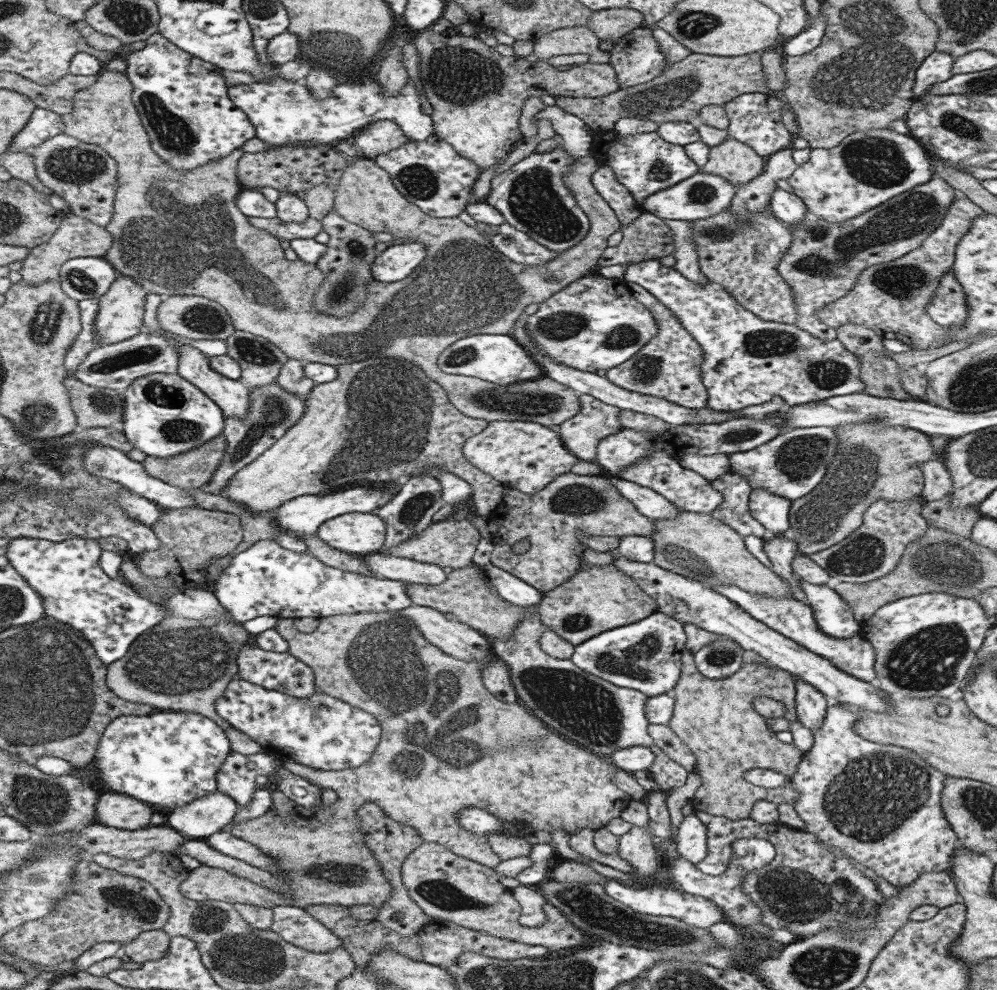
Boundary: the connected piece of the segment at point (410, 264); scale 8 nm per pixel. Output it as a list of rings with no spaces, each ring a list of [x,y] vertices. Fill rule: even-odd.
[[[419,242],[393,244],[374,259],[373,277],[380,282],[398,282],[417,268],[426,253],[425,246]]]

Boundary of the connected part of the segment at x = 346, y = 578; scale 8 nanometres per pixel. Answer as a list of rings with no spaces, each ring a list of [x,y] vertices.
[[[268,539],[255,542],[246,550],[234,552],[232,560],[215,581],[214,594],[231,618],[240,623],[259,616],[289,619],[314,616],[321,619],[341,614],[400,612],[410,607],[413,602],[405,589],[410,583],[412,582],[390,580],[378,575],[369,576],[326,566],[308,550],[294,552],[280,546],[274,539]]]

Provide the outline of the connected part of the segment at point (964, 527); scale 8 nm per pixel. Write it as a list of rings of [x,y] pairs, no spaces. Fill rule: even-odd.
[[[951,493],[944,499],[924,502],[921,515],[929,526],[936,526],[940,530],[952,532],[956,536],[970,538],[975,522],[981,517],[976,506],[966,508],[951,508]]]

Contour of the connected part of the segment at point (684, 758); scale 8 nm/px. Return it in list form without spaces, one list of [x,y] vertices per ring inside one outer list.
[[[653,724],[648,727],[653,744],[661,748],[671,759],[680,762],[688,772],[695,771],[696,759],[688,746],[683,746],[678,735],[668,724]]]

